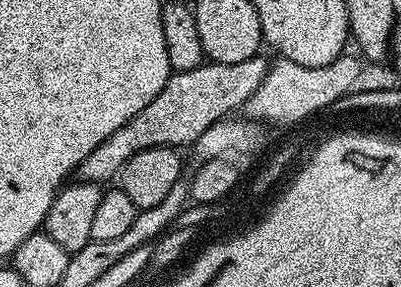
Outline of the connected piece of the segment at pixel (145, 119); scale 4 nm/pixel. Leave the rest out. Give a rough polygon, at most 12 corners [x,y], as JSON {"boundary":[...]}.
{"boundary":[[265,56],[171,72],[76,173],[106,183],[156,147],[193,146],[241,110]]}

